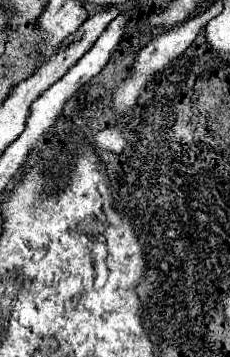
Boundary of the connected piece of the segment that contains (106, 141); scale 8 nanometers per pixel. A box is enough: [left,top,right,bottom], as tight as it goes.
[93,128,125,152]

